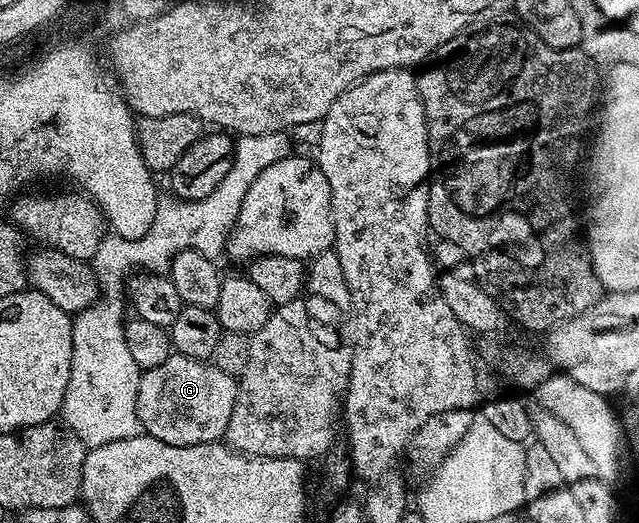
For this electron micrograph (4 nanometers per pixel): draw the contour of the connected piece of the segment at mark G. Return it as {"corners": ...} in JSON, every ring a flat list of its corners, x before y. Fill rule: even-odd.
{"corners":[[173,355,153,369,141,372,138,383,138,419,145,434,174,447,220,441,234,411,237,378,218,371,208,361]]}

